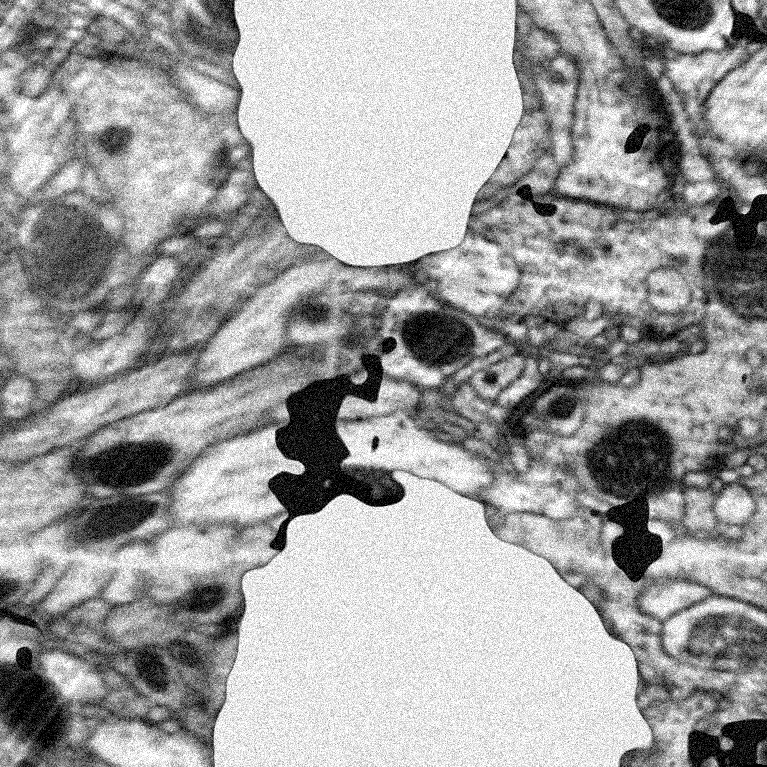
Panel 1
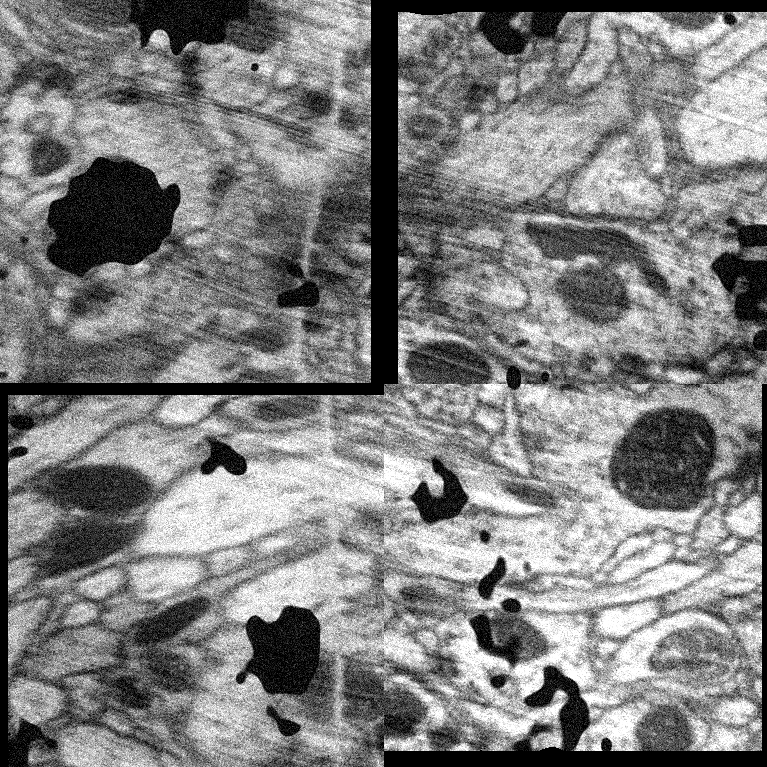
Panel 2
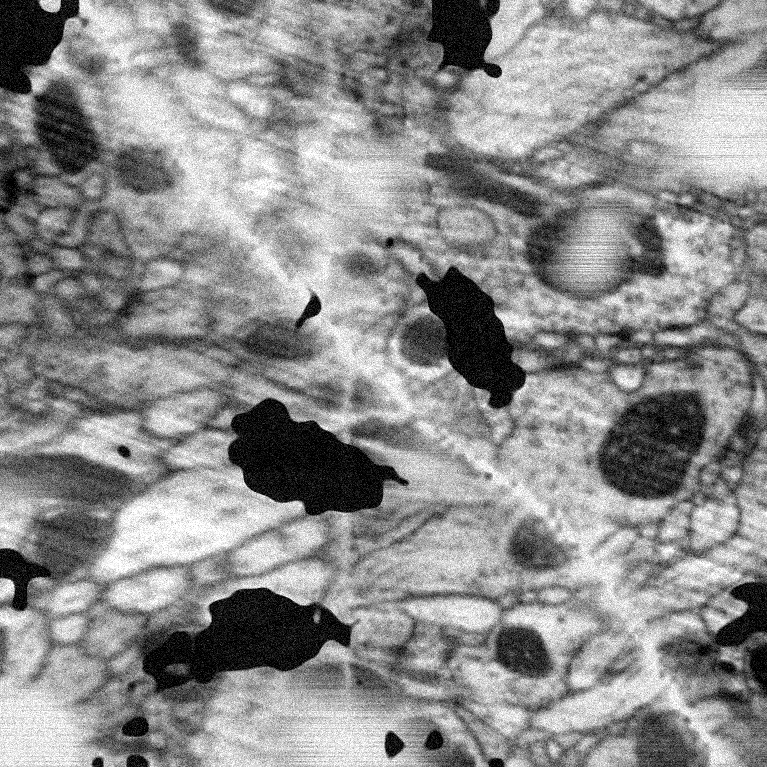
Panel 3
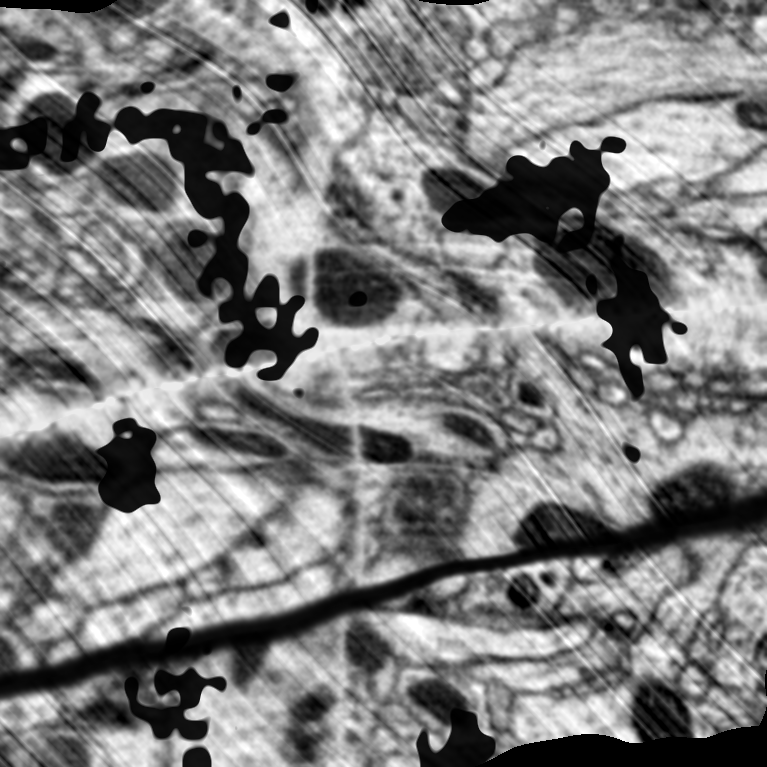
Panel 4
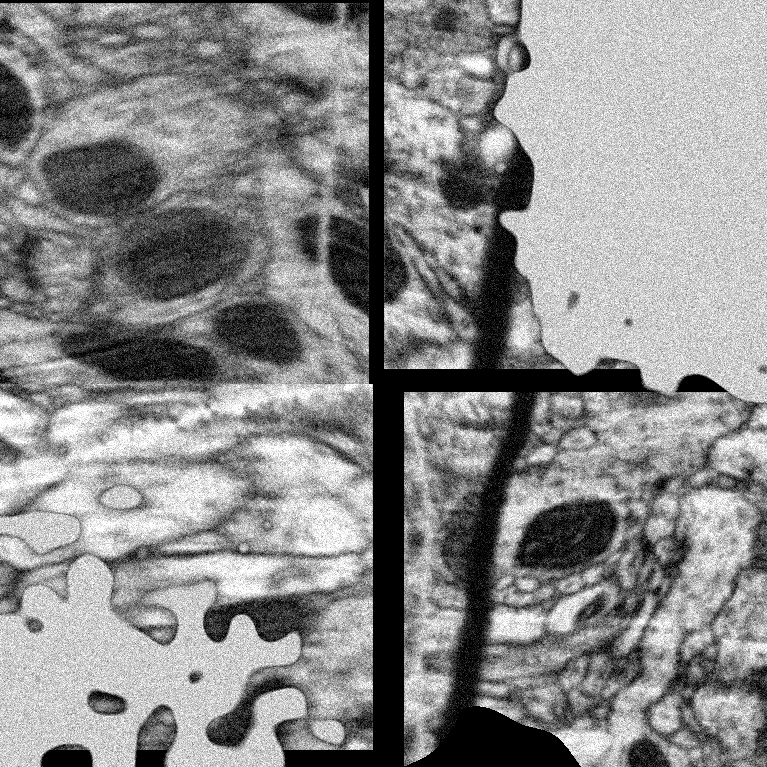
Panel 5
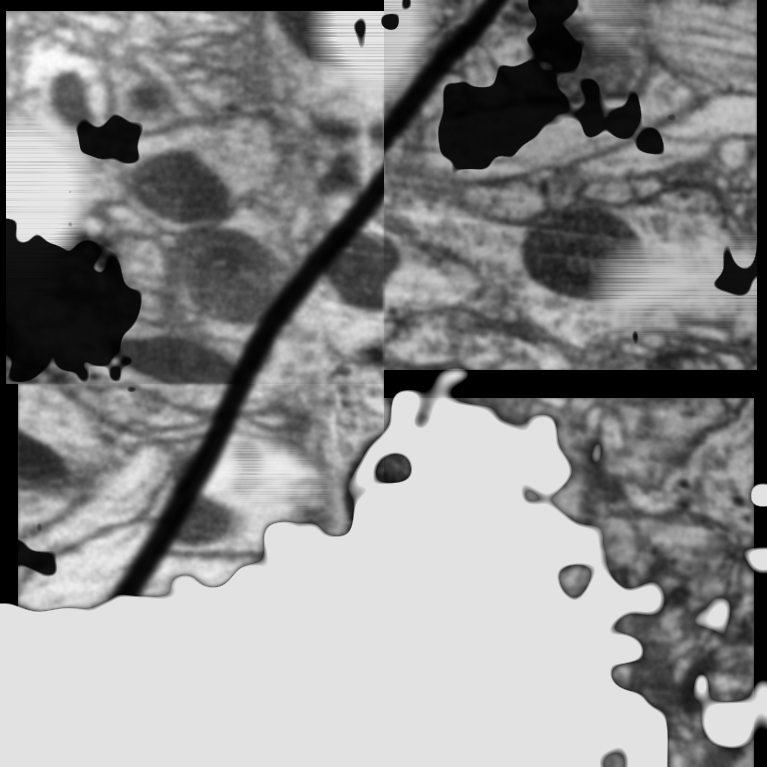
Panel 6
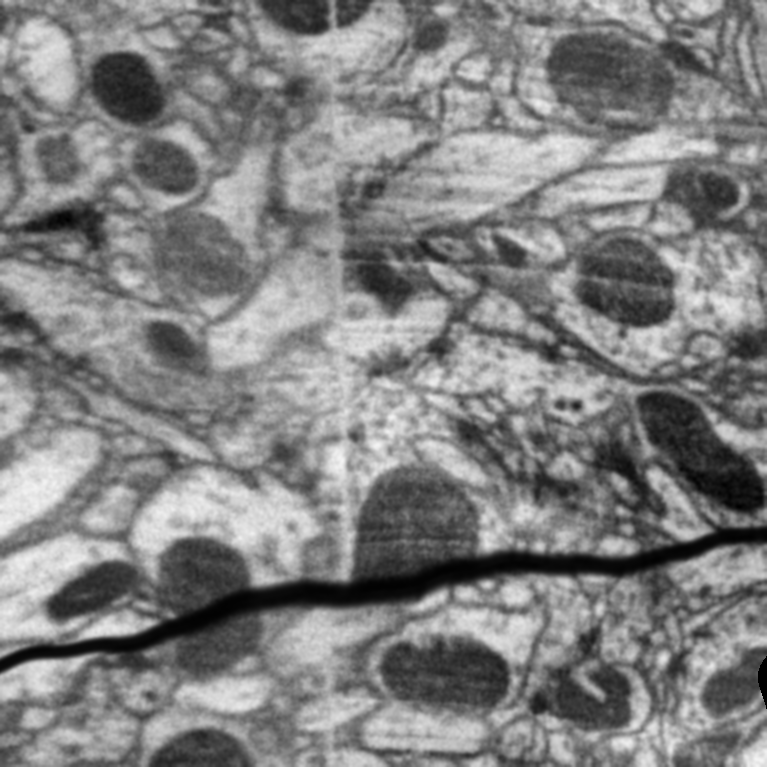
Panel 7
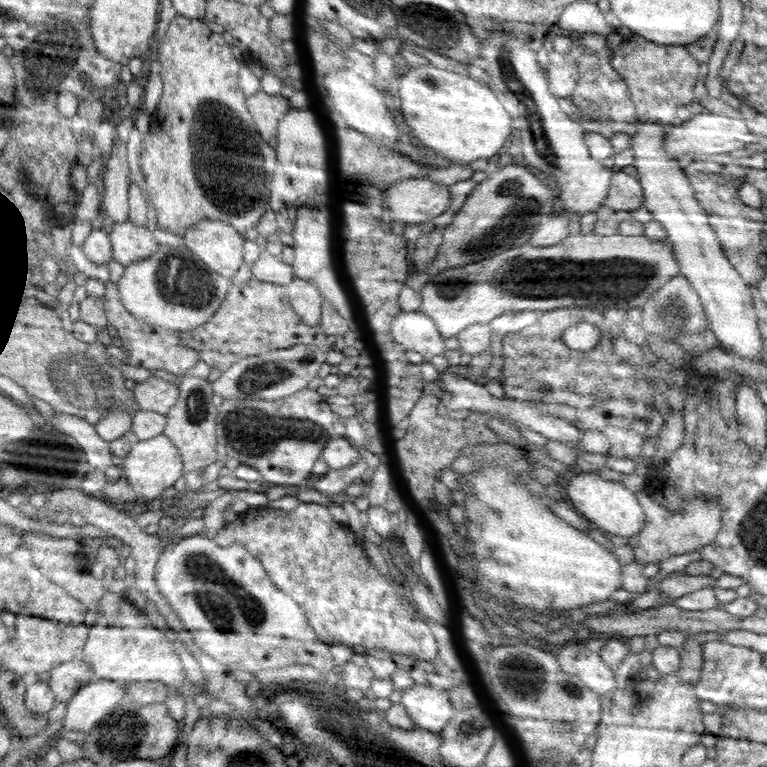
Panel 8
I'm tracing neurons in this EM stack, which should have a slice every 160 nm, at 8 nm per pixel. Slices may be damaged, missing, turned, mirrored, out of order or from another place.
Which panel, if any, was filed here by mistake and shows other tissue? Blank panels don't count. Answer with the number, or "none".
8

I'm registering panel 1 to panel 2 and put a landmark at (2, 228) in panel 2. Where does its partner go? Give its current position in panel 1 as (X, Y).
(5, 235)

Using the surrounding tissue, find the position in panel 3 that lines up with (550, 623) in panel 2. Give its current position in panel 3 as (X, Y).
(560, 643)

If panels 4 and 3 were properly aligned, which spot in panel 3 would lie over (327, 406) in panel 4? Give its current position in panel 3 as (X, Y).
(325, 413)

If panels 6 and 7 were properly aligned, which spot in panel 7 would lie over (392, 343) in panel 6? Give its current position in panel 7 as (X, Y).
(426, 372)

